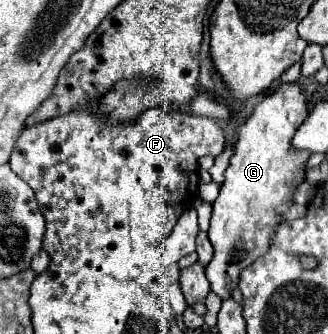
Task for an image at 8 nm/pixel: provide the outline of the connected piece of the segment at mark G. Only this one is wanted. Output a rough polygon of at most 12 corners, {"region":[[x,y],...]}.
{"region":[[275,83],[239,129],[213,201],[205,267],[231,297],[269,249],[311,155],[307,103]]}

